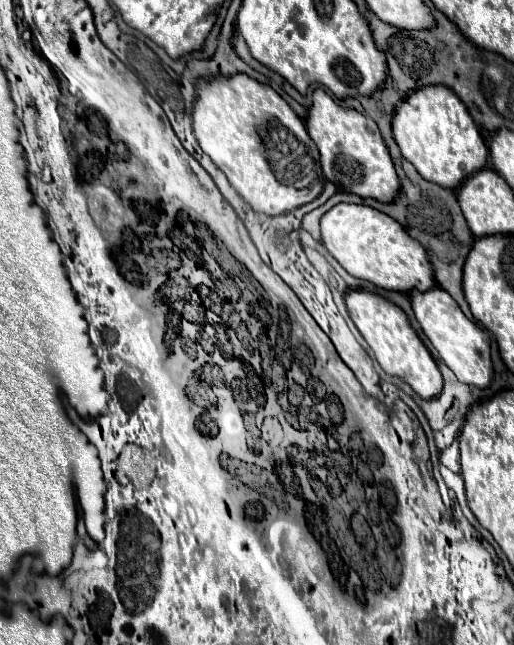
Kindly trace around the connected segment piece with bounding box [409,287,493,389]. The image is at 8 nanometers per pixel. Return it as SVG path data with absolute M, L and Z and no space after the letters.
M433 287L429 291L411 291L409 293L413 313L423 329L423 333L429 337L433 347L439 351L443 363L457 375L461 383L475 385L475 387L487 387L491 383L491 355L489 355L489 337L473 323L469 321L455 299L439 287Z

